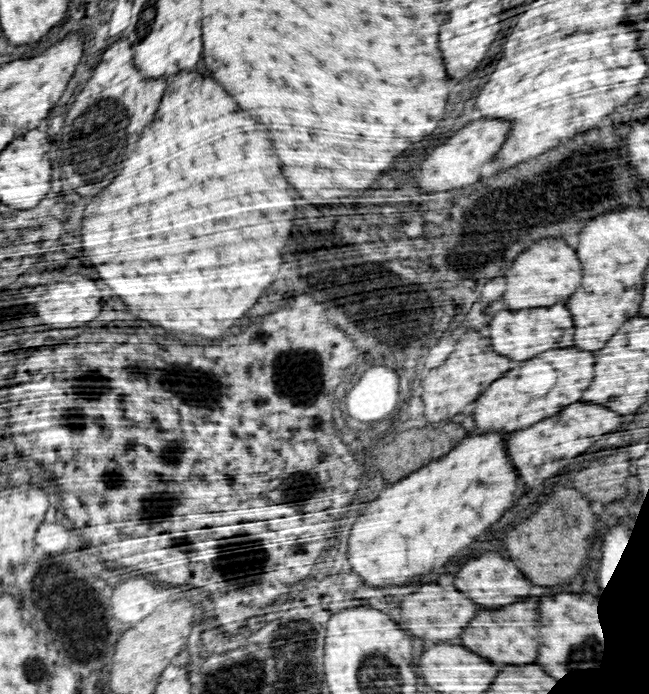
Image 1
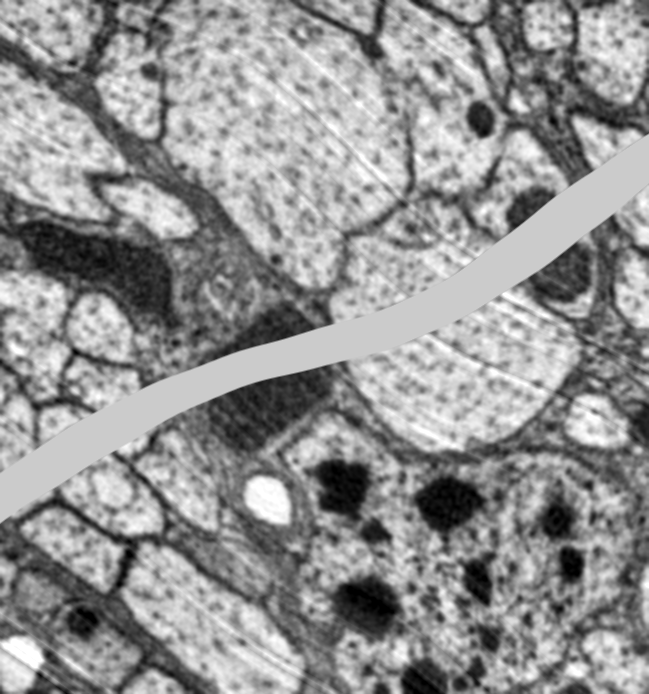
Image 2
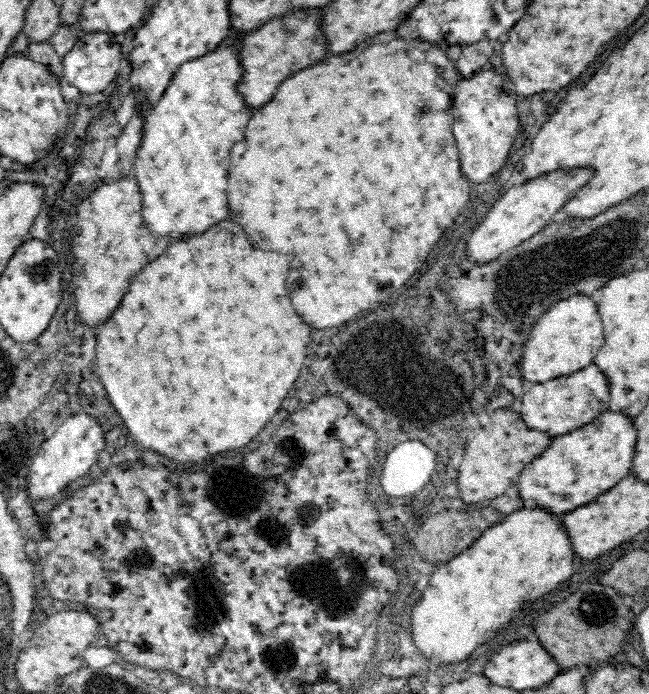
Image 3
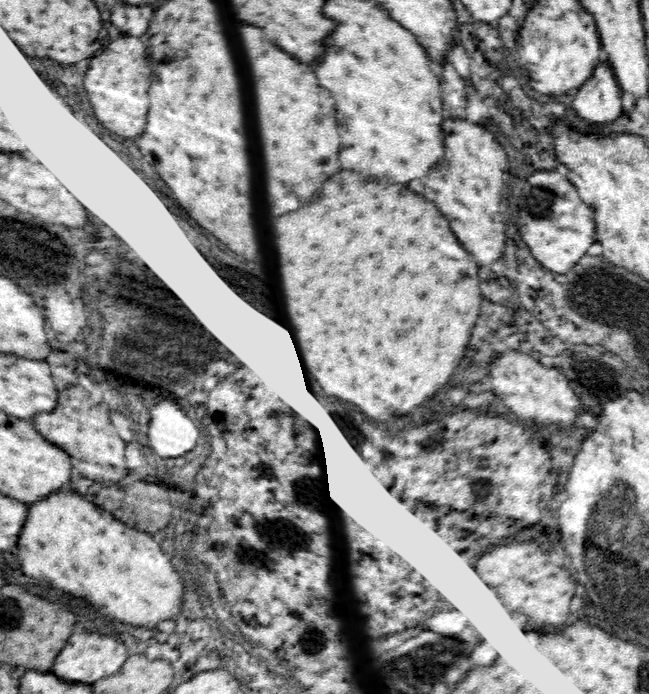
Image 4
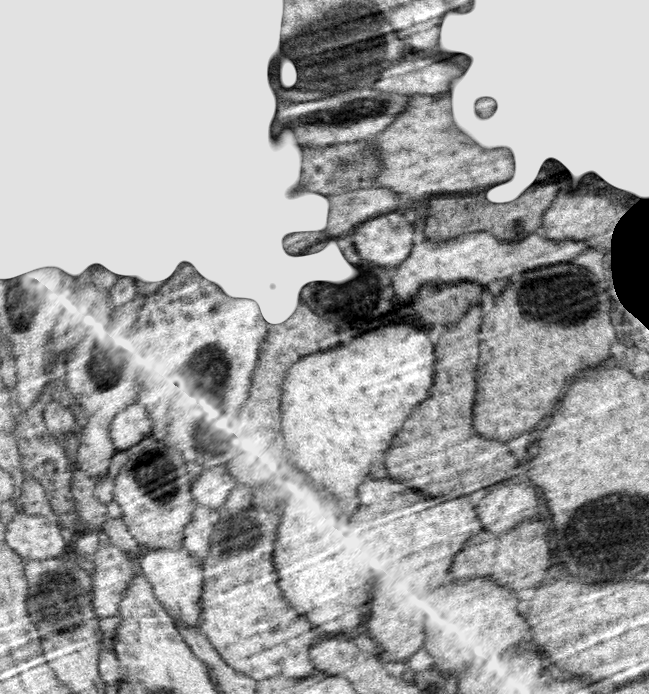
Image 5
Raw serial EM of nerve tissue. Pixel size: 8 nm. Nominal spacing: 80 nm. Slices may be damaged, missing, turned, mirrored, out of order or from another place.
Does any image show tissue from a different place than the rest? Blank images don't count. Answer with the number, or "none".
5

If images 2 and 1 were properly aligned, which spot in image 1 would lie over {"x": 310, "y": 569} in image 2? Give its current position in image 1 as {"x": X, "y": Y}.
{"x": 346, "y": 453}

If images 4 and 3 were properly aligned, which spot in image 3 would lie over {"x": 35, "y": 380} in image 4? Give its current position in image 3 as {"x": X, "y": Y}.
{"x": 545, "y": 397}

